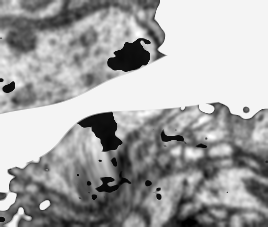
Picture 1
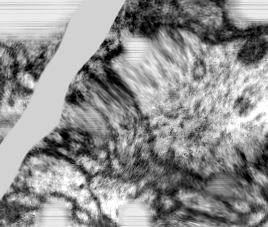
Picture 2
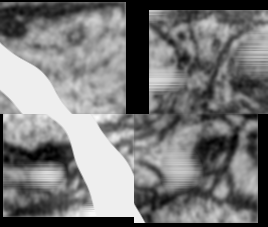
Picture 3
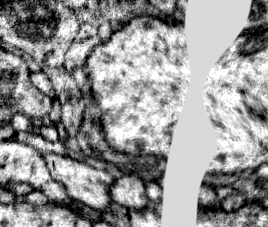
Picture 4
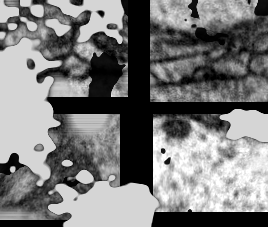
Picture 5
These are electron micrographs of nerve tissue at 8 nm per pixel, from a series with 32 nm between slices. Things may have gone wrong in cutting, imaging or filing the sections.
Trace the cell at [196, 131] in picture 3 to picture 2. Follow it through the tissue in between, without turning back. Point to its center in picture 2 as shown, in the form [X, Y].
[117, 200]

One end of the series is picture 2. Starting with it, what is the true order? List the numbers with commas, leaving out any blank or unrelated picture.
2, 4, 1, 5, 3

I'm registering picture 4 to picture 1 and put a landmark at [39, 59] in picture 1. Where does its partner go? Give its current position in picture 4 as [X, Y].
[234, 62]

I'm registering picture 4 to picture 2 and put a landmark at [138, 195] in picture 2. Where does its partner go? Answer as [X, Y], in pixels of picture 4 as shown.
[117, 184]

